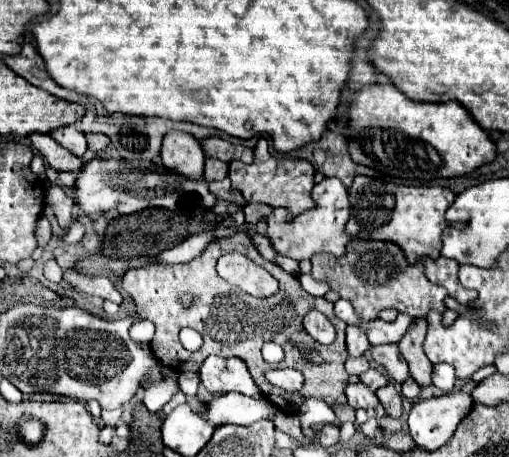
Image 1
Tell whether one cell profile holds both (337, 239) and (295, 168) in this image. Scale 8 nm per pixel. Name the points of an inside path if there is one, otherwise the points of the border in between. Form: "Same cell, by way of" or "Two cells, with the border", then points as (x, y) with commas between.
Two cells, with the border (273, 208), (287, 208), (290, 218), (298, 217), (305, 211), (313, 210), (316, 207), (316, 203), (312, 196), (312, 190), (316, 184)

